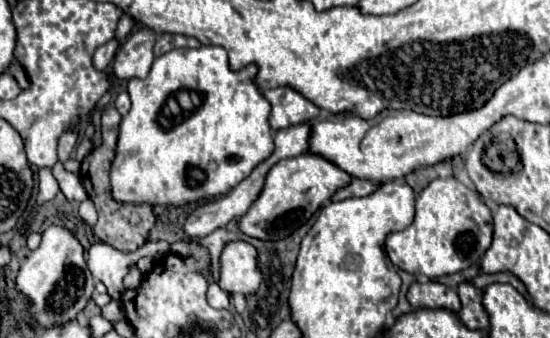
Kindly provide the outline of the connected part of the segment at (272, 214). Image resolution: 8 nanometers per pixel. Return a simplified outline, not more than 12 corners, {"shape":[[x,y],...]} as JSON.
{"shape":[[310,152],[280,160],[238,218],[282,240],[352,178]]}

